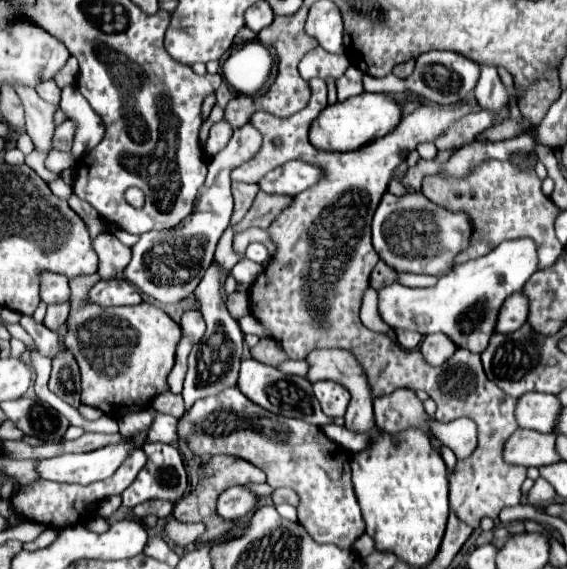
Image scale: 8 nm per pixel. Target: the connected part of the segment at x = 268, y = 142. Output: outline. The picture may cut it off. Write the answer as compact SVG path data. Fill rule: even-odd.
M311 79L309 87L311 101L299 113L281 119L257 111L251 117L251 123L263 133L263 145L251 161L231 171L232 181L245 183L258 183L267 171L291 159L305 161L323 171L323 179L295 195L267 227L275 243L275 253L271 263L249 287L251 315L271 331L271 337L281 345L287 357L291 357L291 353L305 353L305 347L347 349L357 353L359 365L365 375L369 375L373 397L387 395L399 387L423 389L437 403L437 421L447 423L459 417L475 421L479 447L467 459L459 459L453 473L449 473L449 503L463 523L477 529L483 517L497 519L501 509L513 507L521 499L521 485L527 477L525 467L507 465L501 455L503 441L519 427L515 421L515 399L485 377L477 353L457 349L441 367L433 367L423 359L419 349L401 349L389 335L369 331L359 319L359 307L369 287L369 275L379 261L371 245L371 219L395 167L405 161L417 143L435 141L451 121L481 111L481 107L461 105L457 109L435 109L419 105L385 137L349 153L327 153L315 151L307 139L309 121L327 107L327 85L323 79ZM277 137L281 139L281 147L273 145Z

